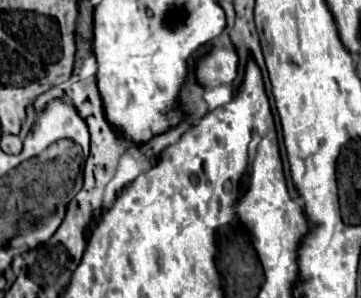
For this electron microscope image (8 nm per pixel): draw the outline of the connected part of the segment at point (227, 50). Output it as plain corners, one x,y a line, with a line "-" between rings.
234,45
230,47
214,47
210,55
206,55
198,63
198,81
206,87
220,87
232,83
238,75
238,53

